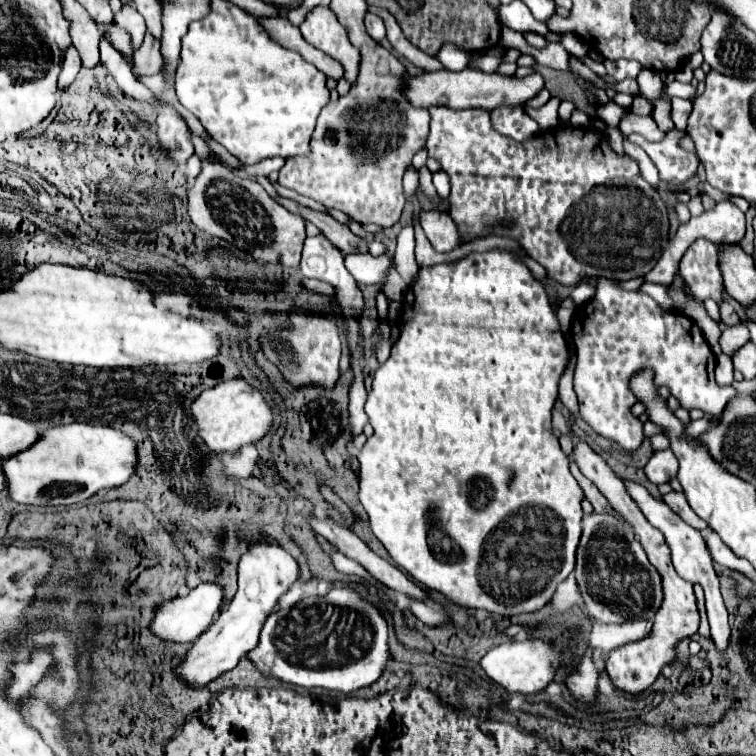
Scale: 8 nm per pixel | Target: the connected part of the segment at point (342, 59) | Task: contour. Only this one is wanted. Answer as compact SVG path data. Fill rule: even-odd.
M317 6L315 10L311 10L305 16L305 20L299 28L301 28L303 38L309 44L323 50L325 54L329 54L331 58L335 58L343 66L345 80L349 80L349 82L357 80L361 54L349 42L347 28L337 20L337 16L331 8Z

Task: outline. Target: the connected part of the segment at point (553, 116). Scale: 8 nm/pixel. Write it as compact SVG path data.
M551 97L549 101L539 109L534 109L529 106L523 106L524 112L531 118L535 119L539 124L540 131L551 130L558 126L558 108L560 99Z

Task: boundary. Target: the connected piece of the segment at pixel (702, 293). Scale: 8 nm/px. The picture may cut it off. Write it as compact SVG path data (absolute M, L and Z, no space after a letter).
M703 238L695 240L683 254L679 270L701 302L707 298L713 298L717 304L725 302L723 274L719 268L719 244Z

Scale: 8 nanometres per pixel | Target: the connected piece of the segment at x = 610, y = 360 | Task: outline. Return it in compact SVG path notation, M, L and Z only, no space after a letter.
M599 278L597 294L589 300L581 312L581 332L577 334L577 314L571 324L577 366L575 366L575 392L579 398L581 418L601 436L615 440L625 450L639 448L643 440L643 424L631 414L631 406L635 404L635 396L629 390L629 378L641 366L649 366L655 370L655 384L669 386L671 394L681 400L681 408L699 408L711 416L711 424L717 424L727 404L737 398L737 390L731 386L719 386L715 382L715 354L711 352L707 340L703 338L701 328L679 310L663 310L651 296L641 292L627 292L619 286L615 278Z

